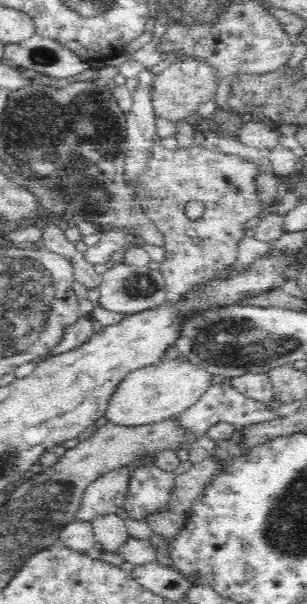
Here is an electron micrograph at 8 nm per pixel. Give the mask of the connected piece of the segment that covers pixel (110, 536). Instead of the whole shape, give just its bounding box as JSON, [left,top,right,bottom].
[92,513,131,552]

